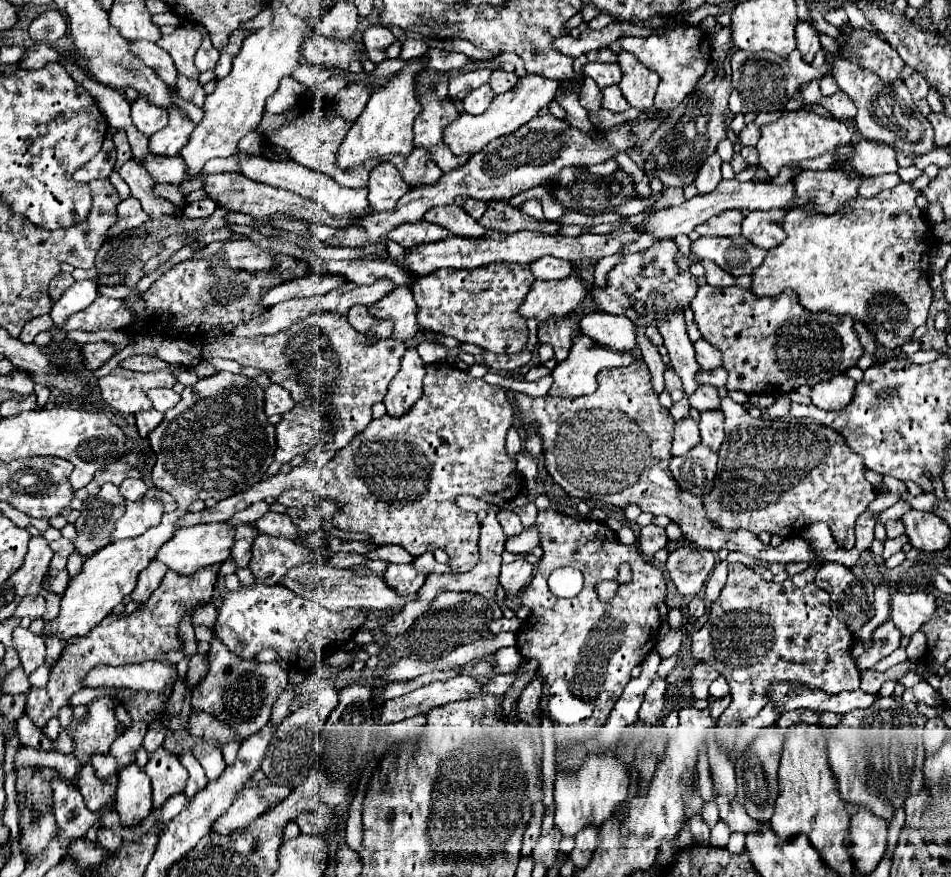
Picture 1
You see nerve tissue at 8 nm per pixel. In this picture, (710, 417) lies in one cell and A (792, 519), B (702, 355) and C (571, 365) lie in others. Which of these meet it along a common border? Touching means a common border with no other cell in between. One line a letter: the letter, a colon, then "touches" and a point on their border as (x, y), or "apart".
A: touches (723, 428)
B: apart
C: apart

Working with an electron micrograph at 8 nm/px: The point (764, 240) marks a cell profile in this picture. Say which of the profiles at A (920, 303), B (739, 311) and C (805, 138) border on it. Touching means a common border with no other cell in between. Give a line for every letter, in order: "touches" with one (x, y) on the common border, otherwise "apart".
A: touches (782, 230)
B: apart
C: apart

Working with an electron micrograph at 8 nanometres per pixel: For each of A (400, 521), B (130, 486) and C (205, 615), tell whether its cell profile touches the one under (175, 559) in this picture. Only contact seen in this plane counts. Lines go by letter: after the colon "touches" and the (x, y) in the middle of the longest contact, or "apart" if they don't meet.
A: touches (203, 523)
B: apart
C: apart

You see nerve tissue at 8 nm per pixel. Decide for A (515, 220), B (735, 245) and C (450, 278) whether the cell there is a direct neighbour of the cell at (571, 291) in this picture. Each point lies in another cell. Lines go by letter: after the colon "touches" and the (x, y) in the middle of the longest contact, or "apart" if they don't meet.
A: apart
B: apart
C: touches (522, 302)

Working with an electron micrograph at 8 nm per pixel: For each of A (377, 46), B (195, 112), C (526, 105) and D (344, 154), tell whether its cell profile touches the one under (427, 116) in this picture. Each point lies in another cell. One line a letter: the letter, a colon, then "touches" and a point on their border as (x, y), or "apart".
A: apart
B: apart
C: touches (446, 145)
D: touches (415, 118)

